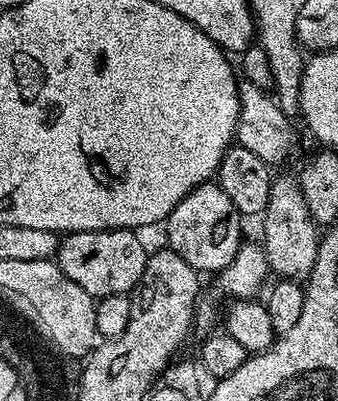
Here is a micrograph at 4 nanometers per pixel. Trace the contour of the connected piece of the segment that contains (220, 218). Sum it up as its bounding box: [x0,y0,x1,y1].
[167,183,241,274]

